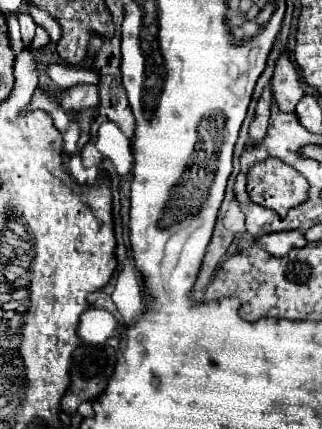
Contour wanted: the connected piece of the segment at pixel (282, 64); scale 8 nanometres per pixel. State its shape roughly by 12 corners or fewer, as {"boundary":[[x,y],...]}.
{"boundary":[[289,51],[277,59],[271,79],[275,103],[293,113],[305,95]]}

